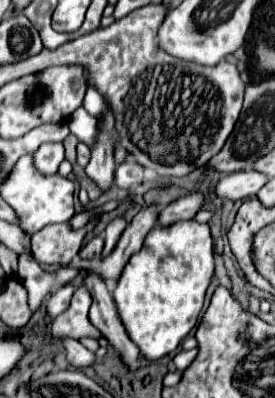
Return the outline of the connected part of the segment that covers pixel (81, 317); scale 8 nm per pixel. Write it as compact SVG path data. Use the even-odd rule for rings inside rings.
M77 287L73 293L71 305L53 319L53 337L59 341L61 337L69 335L71 339L81 337L101 337L101 333L91 325L89 321L89 307L91 307L91 295L87 287Z

